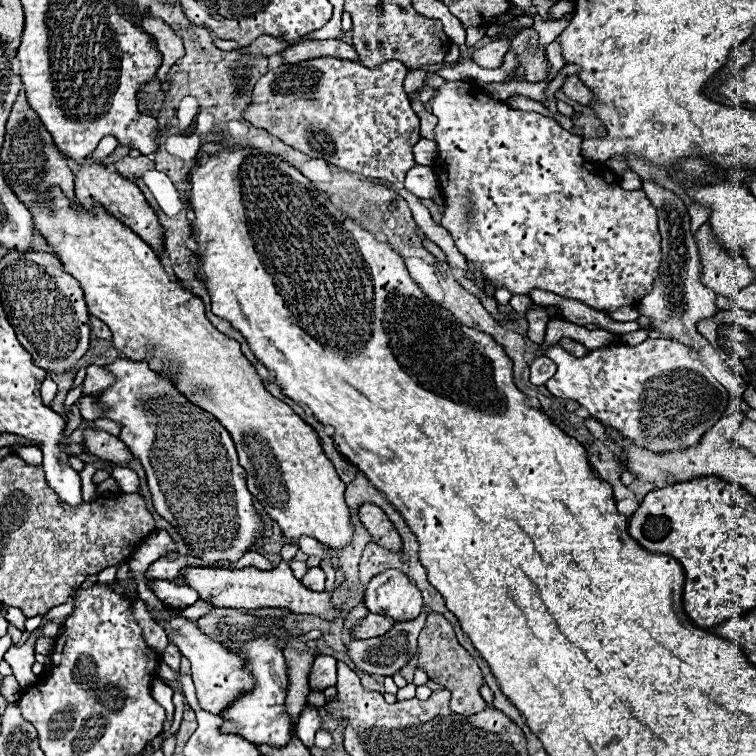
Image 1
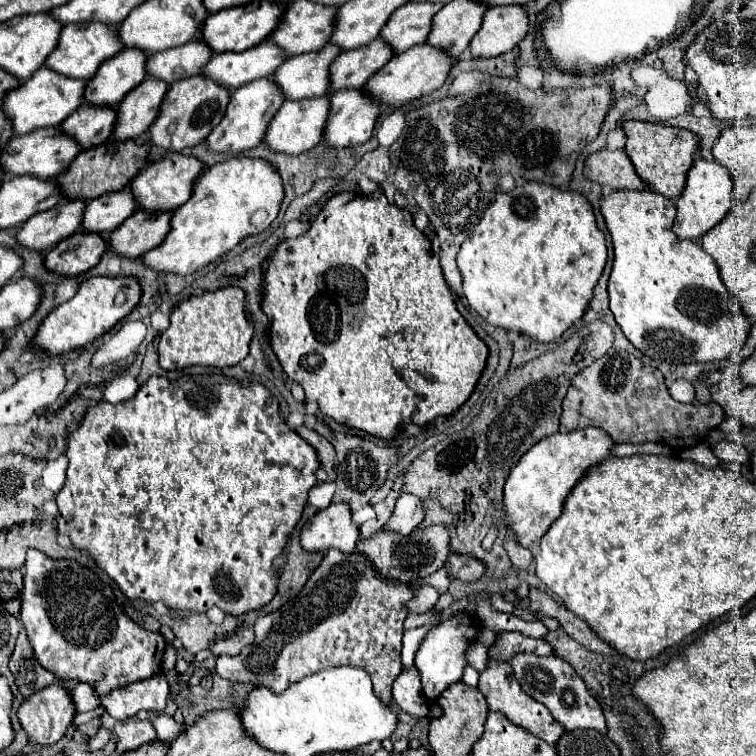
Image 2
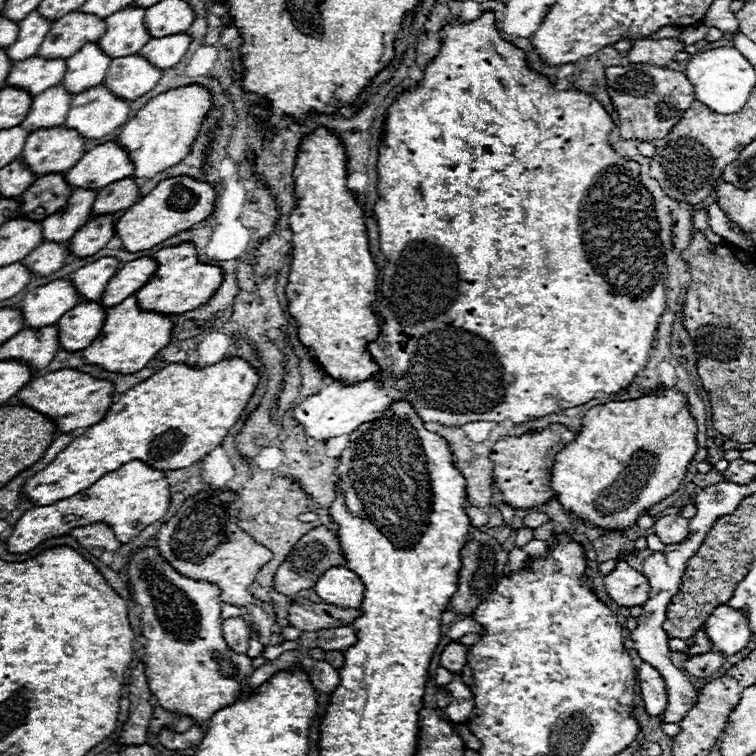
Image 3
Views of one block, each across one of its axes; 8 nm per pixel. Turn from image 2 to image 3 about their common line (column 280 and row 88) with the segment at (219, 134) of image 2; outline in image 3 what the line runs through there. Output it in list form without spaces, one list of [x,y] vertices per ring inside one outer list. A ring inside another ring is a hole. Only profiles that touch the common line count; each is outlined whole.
[[[100,84],[72,98],[64,126],[76,130],[86,140],[96,140],[122,126],[128,120],[128,112],[128,104],[114,100]]]

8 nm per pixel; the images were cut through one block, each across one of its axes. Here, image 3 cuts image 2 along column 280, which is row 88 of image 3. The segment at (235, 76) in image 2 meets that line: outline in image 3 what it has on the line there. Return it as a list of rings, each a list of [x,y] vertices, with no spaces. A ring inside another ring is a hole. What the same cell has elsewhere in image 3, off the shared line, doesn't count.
[[[58,84],[58,88],[50,88],[50,92],[42,92],[42,96],[34,96],[30,112],[20,126],[28,134],[32,134],[36,130],[62,126],[68,116],[68,110],[70,110],[70,100],[72,100],[72,96],[68,96],[64,86],[60,86],[60,84]]]

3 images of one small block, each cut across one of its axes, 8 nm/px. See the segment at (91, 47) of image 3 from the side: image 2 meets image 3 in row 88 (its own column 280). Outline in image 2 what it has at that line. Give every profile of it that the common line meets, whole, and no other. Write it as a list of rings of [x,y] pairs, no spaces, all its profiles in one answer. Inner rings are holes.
[[[328,42],[322,50],[286,58],[272,78],[288,100],[324,96],[330,86],[330,64],[340,52],[336,44]]]

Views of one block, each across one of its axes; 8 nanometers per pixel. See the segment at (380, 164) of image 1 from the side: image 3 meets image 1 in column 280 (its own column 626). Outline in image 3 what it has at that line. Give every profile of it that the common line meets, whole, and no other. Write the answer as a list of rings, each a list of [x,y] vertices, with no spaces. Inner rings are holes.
[[[628,64],[606,68],[608,96],[620,116],[620,138],[654,142],[666,138],[682,114],[696,100],[690,82],[682,72],[650,64]]]

